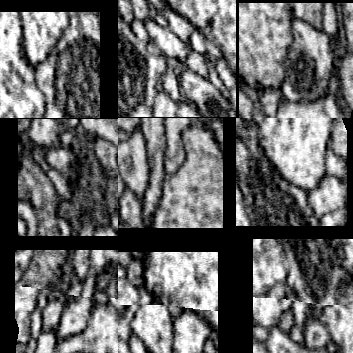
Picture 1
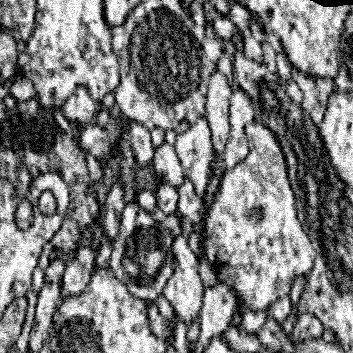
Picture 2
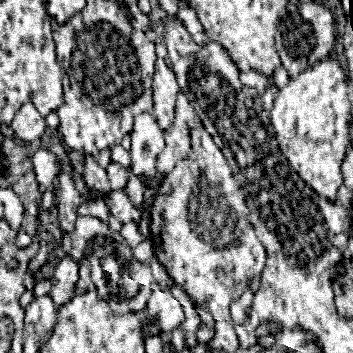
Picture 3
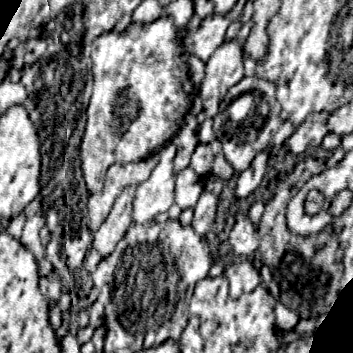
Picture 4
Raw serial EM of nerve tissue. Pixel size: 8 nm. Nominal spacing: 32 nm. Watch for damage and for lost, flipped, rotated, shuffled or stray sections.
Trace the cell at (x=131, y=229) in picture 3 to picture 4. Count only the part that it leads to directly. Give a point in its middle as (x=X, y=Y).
(x=206, y=133)

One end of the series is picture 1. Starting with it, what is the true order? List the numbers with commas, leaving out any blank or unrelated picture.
1, 2, 4, 3

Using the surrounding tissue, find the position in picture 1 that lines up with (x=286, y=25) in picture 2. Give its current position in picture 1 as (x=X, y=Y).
(x=228, y=34)

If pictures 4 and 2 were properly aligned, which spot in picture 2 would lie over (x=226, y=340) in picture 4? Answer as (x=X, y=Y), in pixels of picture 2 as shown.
(x=70, y=44)

